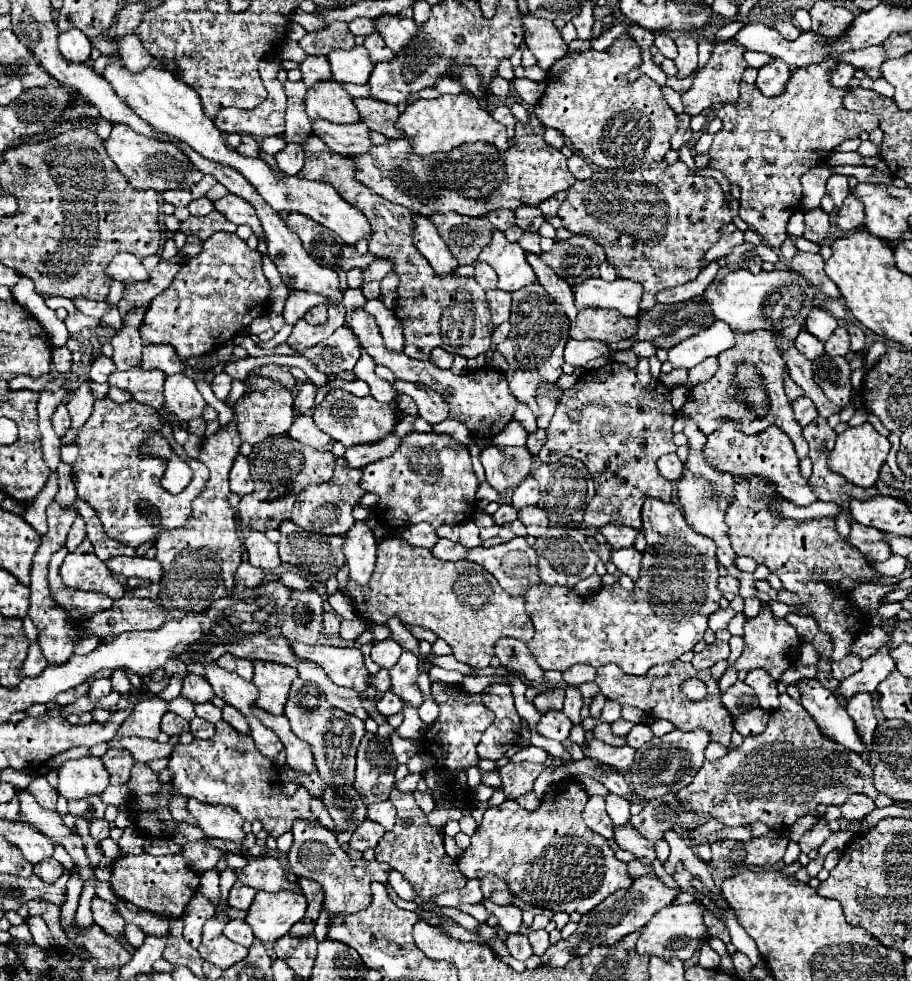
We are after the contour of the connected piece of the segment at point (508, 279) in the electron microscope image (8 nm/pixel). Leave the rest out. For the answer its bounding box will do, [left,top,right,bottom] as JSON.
[473,230,537,292]

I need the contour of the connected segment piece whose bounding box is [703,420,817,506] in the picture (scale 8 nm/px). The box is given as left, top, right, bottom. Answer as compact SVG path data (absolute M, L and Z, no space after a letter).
M731 420L721 422L719 430L707 436L703 456L713 468L717 468L721 472L729 472L733 476L759 474L765 480L771 480L775 484L777 492L785 500L789 500L797 506L809 506L813 500L817 500L809 482L799 472L799 458L795 454L793 442L777 426L769 426L765 432L761 432L757 436L745 436L743 432L737 430L737 422L731 422Z

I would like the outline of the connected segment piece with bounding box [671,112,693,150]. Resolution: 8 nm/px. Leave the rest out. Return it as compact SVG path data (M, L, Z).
M679 114L679 130L673 134L673 138L671 138L671 146L675 148L675 150L679 150L685 142L689 142L691 140L691 136L693 136L693 130L691 130L691 126L689 126L689 120L691 120L691 116L689 114Z

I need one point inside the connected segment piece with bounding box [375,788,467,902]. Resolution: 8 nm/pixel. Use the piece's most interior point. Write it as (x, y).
(414, 848)

